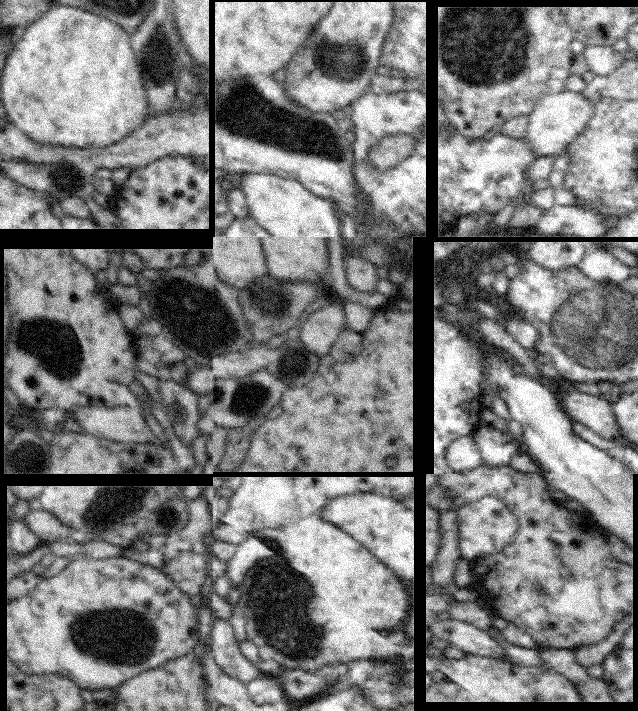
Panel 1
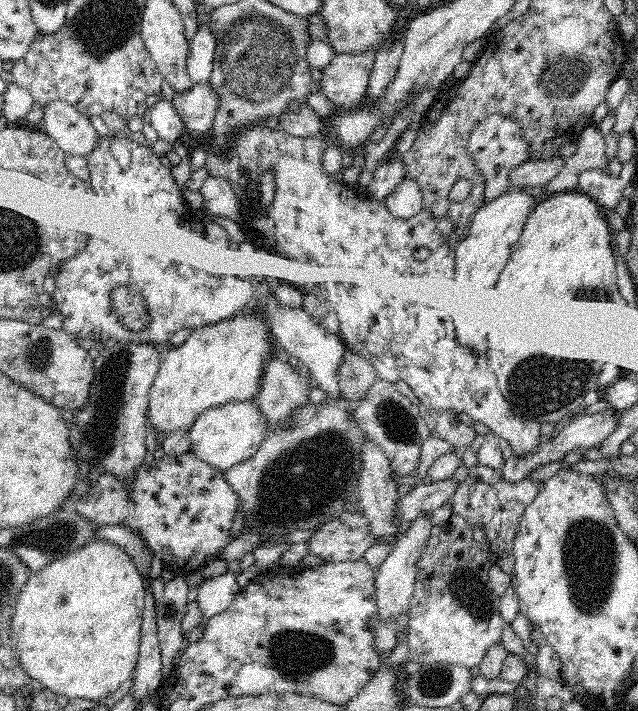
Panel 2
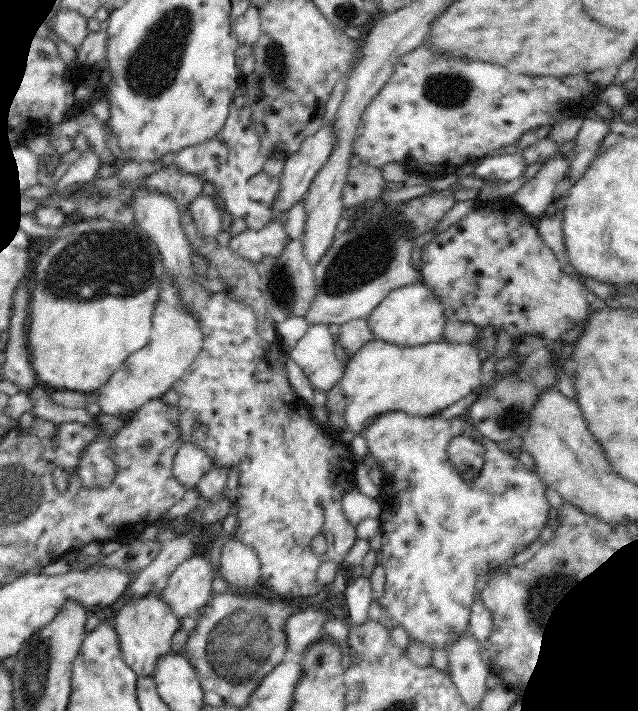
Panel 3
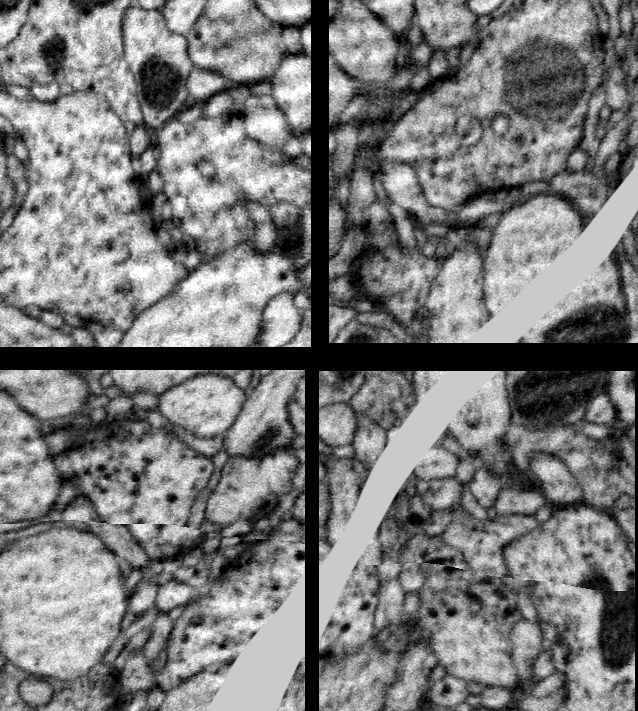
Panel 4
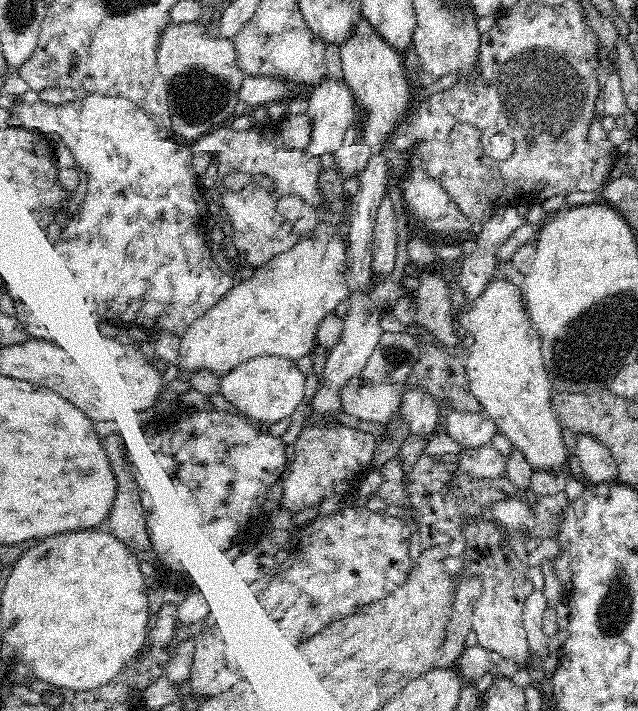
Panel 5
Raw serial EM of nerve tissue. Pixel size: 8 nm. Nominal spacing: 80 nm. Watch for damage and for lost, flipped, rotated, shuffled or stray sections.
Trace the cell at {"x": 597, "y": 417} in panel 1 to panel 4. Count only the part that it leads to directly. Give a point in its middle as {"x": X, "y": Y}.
{"x": 301, "y": 90}

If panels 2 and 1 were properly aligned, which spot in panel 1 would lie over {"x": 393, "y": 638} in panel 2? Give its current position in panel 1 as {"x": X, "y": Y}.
{"x": 76, "y": 423}

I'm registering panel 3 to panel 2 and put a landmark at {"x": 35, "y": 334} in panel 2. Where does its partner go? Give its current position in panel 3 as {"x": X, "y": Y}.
{"x": 568, "y": 491}

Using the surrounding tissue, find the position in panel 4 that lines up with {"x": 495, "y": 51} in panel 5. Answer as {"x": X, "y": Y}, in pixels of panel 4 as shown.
{"x": 499, "y": 41}

